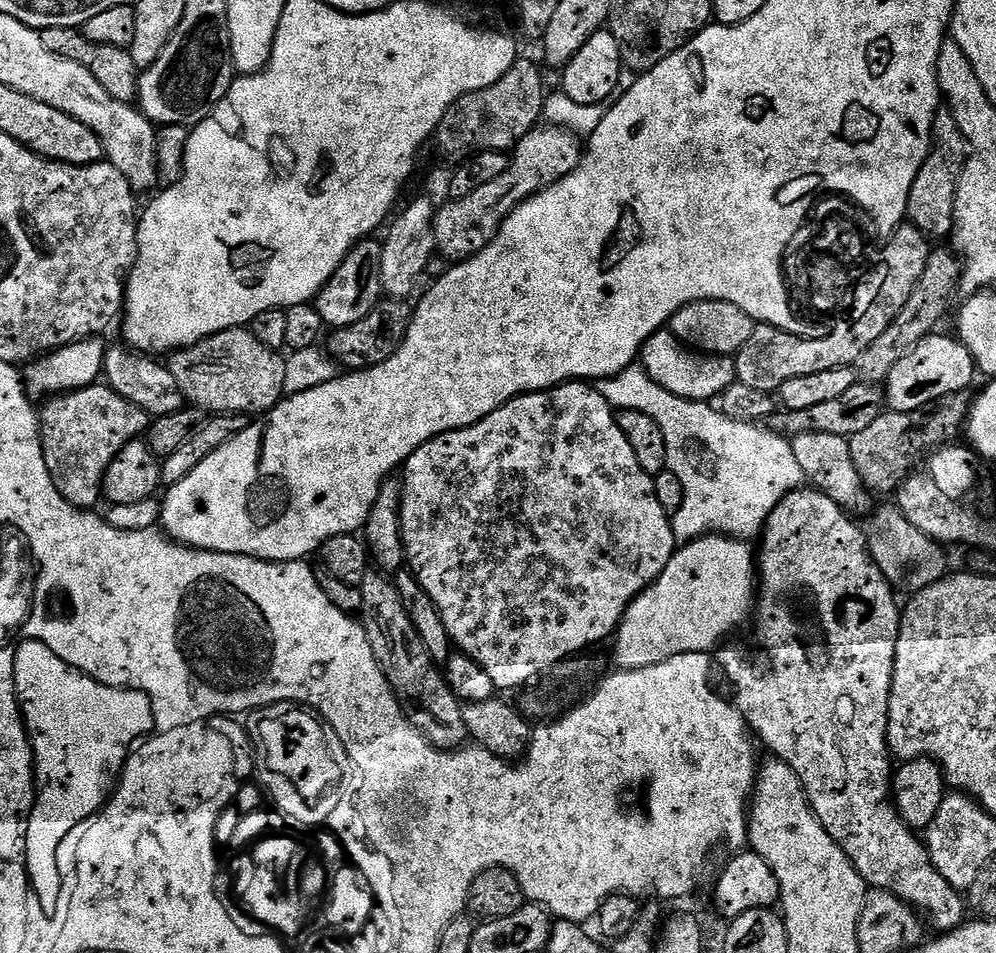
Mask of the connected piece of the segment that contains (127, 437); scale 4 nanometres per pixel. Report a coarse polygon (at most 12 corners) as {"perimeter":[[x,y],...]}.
{"perimeter":[[113,388],[53,396],[39,409],[54,486],[101,503],[118,450],[150,418]]}

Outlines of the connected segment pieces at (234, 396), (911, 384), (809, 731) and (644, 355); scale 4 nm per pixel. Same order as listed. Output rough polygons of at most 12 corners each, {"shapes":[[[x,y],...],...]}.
{"shapes":[[[241,326],[171,353],[189,405],[263,414],[285,357]],[[955,335],[922,338],[890,370],[891,411],[968,392],[976,359]],[[811,486],[758,544],[734,707],[869,889],[965,923],[890,799],[902,608]],[[670,330],[638,362],[658,386],[711,401],[737,383],[733,357],[710,356]]]}

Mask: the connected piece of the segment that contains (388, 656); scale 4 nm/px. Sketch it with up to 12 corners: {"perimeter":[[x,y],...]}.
{"perimeter":[[369,570],[360,621],[404,715],[436,748],[469,735],[395,583]]}

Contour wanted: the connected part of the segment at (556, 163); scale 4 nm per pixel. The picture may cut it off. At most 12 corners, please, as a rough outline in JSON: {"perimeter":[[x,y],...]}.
{"perimeter":[[537,126],[506,170],[432,221],[439,255],[469,260],[521,200],[580,165],[564,128]]}

